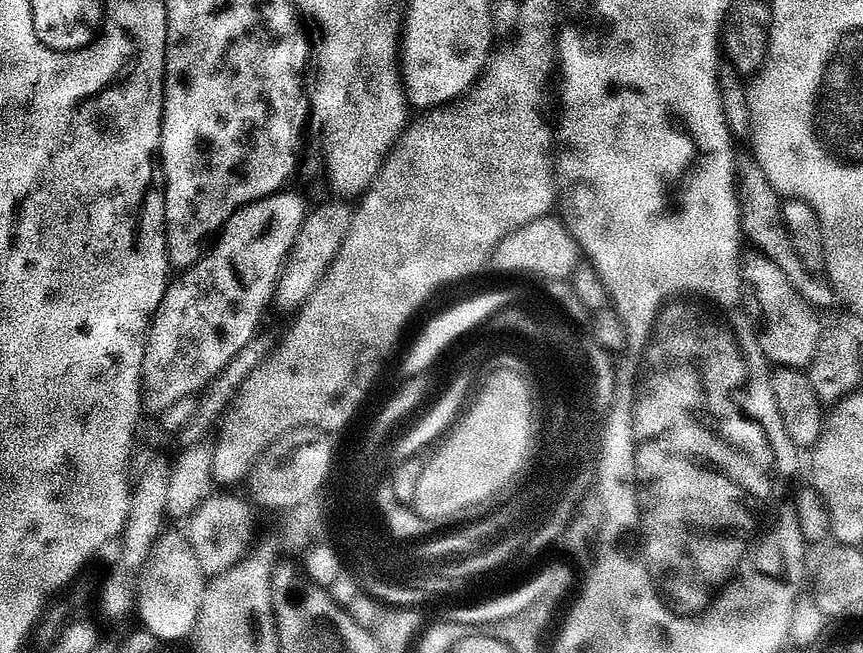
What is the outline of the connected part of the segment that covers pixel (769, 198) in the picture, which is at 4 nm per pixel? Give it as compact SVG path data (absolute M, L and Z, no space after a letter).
M742 154L736 156L736 175L738 177L738 191L740 193L740 214L742 217L742 232L748 235L749 240L757 247L761 255L774 262L782 274L786 274L788 281L795 286L798 294L813 309L820 310L820 307L828 300L830 284L827 279L819 280L817 273L804 265L802 258L798 258L798 250L794 250L794 242L784 225L784 205L782 198L770 186L770 178L760 168L760 163L755 155Z

